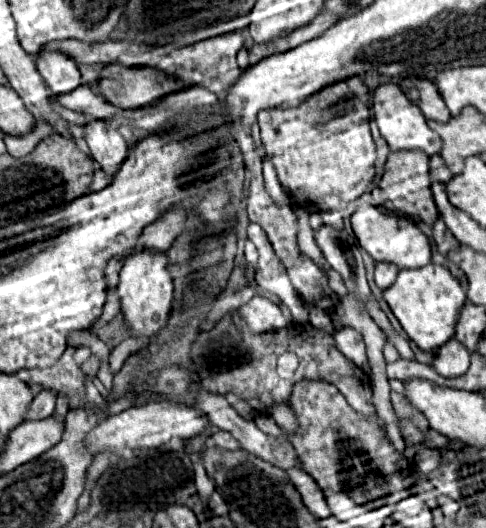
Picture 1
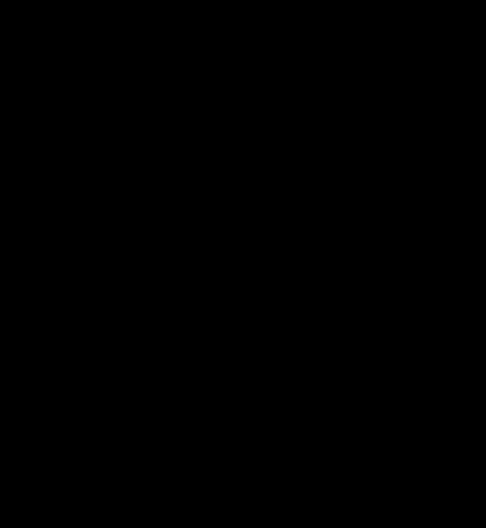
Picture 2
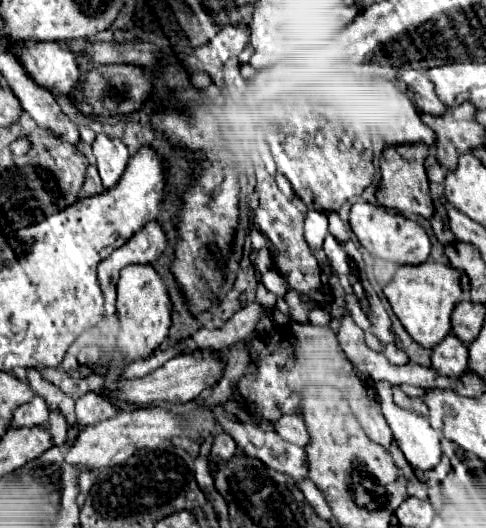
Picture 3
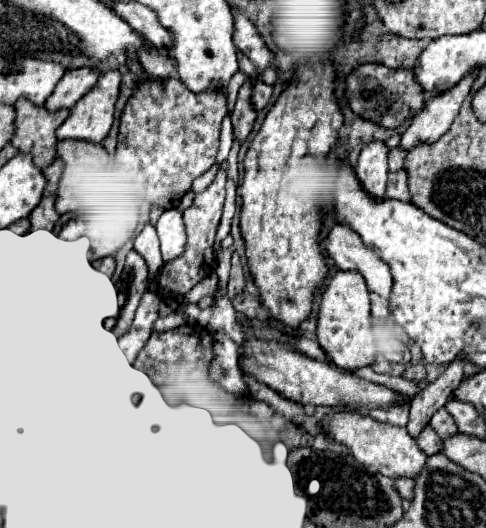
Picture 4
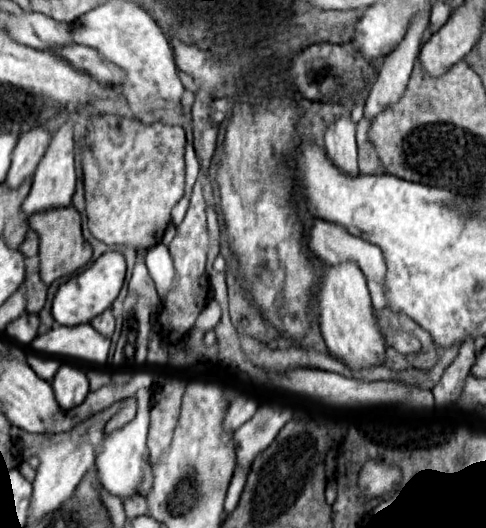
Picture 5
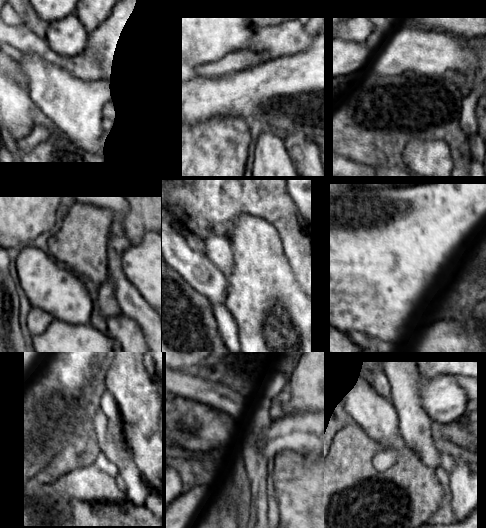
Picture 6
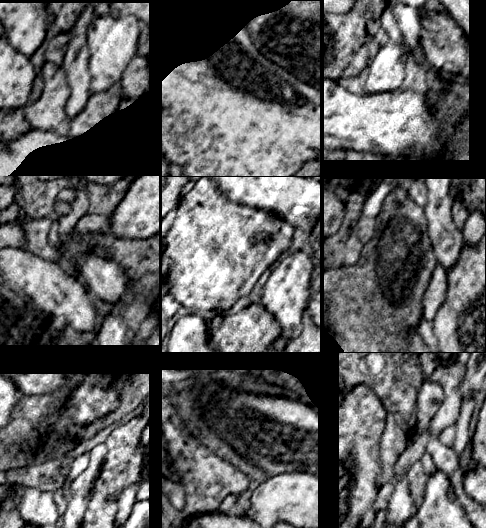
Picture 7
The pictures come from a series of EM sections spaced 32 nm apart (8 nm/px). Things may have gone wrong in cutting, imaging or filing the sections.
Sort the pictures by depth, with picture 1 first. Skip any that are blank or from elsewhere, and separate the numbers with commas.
1, 7, 6, 3, 5, 4

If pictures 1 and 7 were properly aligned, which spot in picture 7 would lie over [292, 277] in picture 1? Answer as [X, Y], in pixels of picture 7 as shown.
[89, 508]

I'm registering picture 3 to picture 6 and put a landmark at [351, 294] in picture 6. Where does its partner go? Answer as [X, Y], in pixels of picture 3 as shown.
[8, 335]

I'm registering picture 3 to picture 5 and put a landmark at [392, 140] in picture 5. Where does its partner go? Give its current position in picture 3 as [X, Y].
[62, 172]

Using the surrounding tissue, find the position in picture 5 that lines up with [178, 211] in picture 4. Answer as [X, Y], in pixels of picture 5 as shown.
[163, 245]

